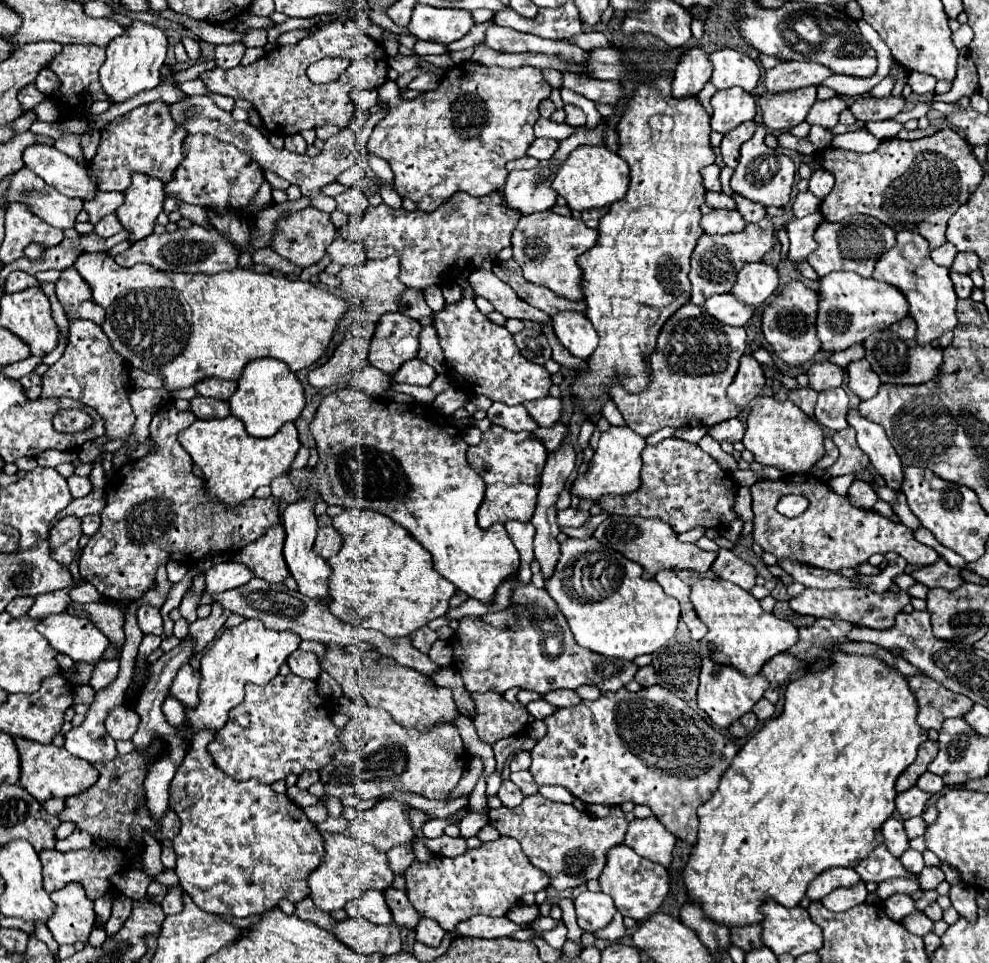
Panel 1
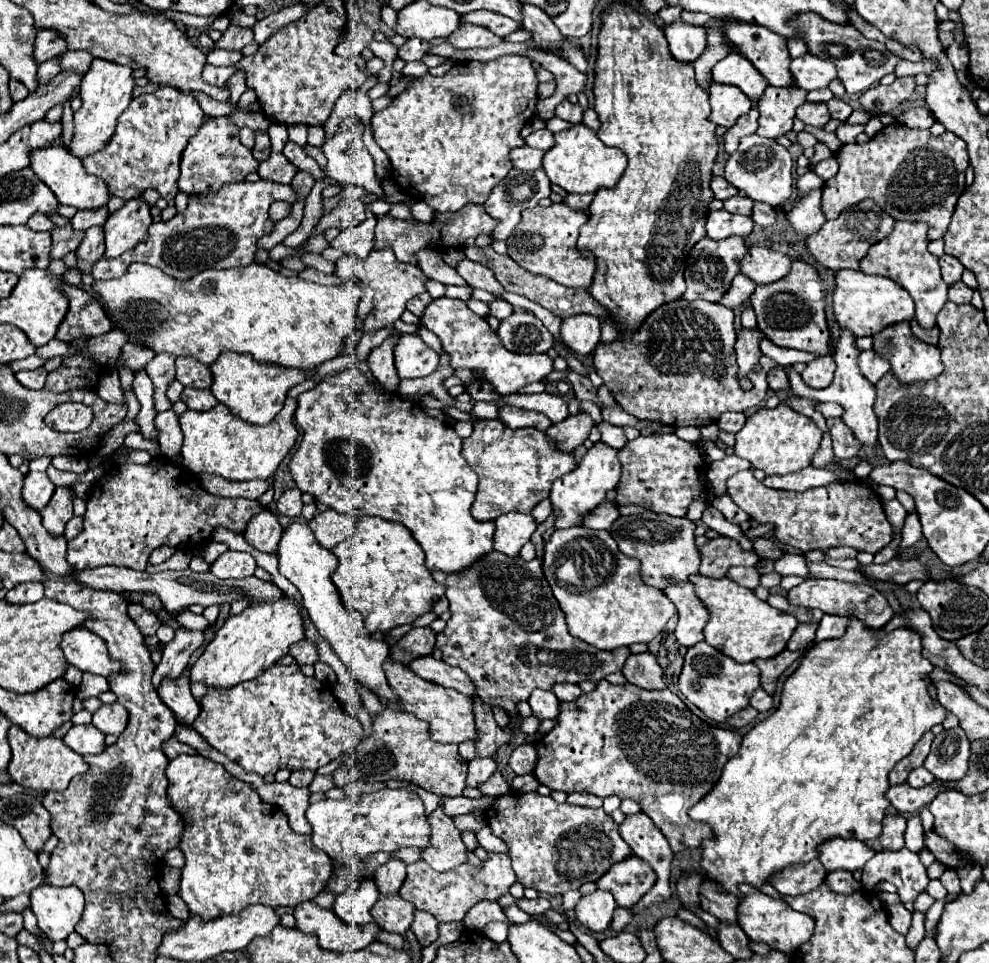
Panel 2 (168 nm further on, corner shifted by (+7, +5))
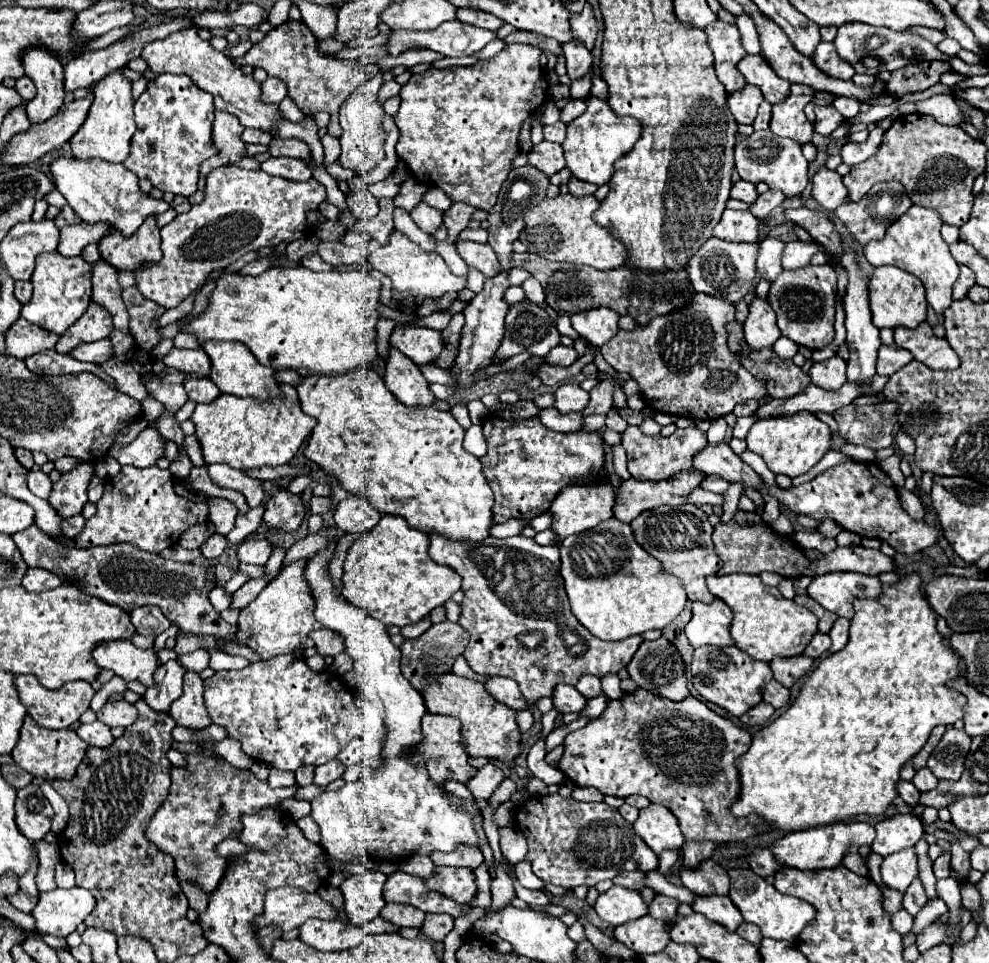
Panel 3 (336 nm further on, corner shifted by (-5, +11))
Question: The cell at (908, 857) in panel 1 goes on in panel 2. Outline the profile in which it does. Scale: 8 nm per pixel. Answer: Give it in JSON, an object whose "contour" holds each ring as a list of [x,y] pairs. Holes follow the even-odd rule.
{"contour":[[[906,847],[900,851],[880,851],[862,869],[860,883],[874,889],[878,881],[888,881],[896,885],[900,903],[912,903],[928,885],[926,867],[920,863],[918,855]]]}

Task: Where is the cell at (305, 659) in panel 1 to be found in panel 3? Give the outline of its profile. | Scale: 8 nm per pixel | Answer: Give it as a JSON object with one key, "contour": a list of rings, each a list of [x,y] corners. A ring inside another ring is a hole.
{"contour":[[[318,629],[318,631],[312,631],[310,635],[316,643],[316,649],[322,657],[326,655],[338,655],[344,651],[344,641],[340,639],[340,635],[336,635],[334,631],[328,631],[328,629]]]}

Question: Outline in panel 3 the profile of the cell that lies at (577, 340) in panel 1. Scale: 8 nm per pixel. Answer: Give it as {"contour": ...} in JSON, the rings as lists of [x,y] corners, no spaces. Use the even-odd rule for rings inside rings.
{"contour":[[[608,307],[588,309],[572,315],[572,327],[592,345],[602,347],[608,343],[618,331],[618,315]]]}

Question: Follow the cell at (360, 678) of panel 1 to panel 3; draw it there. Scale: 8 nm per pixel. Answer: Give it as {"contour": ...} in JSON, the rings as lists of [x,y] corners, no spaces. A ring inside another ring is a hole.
{"contour":[[[456,673],[426,675],[424,689],[420,691],[430,713],[452,715],[462,723],[462,745],[470,757],[490,757],[510,761],[520,753],[520,731],[516,725],[516,711],[496,703],[478,681],[460,677]]]}

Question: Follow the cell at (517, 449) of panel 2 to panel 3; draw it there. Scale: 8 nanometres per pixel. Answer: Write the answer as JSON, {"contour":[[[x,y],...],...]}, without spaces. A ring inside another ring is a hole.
{"contour":[[[486,417],[482,425],[488,453],[480,461],[494,491],[492,513],[496,523],[504,523],[512,517],[530,519],[548,511],[562,487],[570,483],[590,483],[594,479],[592,471],[604,463],[602,437],[598,433],[554,433],[542,427],[538,419],[510,423],[498,417]]]}

